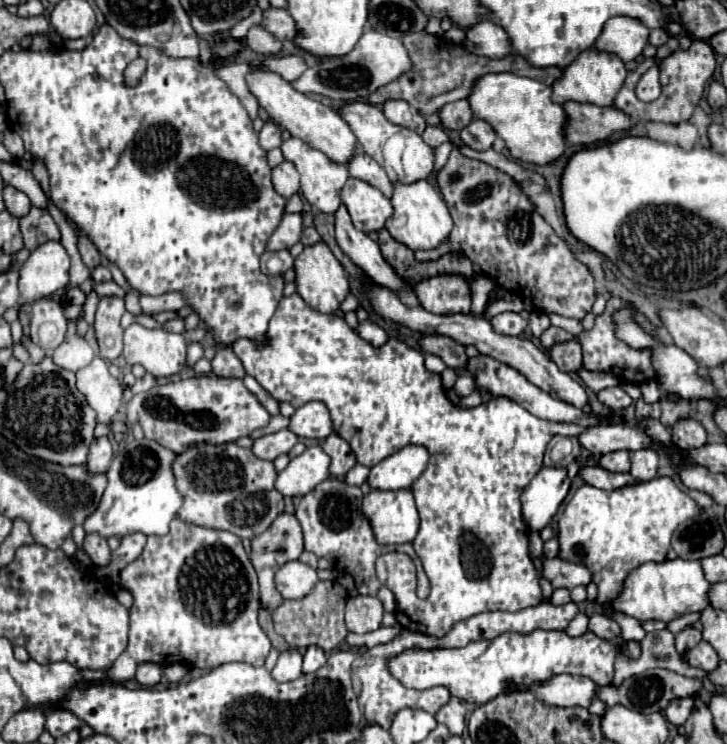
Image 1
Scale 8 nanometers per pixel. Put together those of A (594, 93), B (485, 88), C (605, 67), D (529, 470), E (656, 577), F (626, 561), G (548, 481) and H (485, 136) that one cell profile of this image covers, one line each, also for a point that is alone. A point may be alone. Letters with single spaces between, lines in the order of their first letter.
A C
B
D
E
F
G
H

